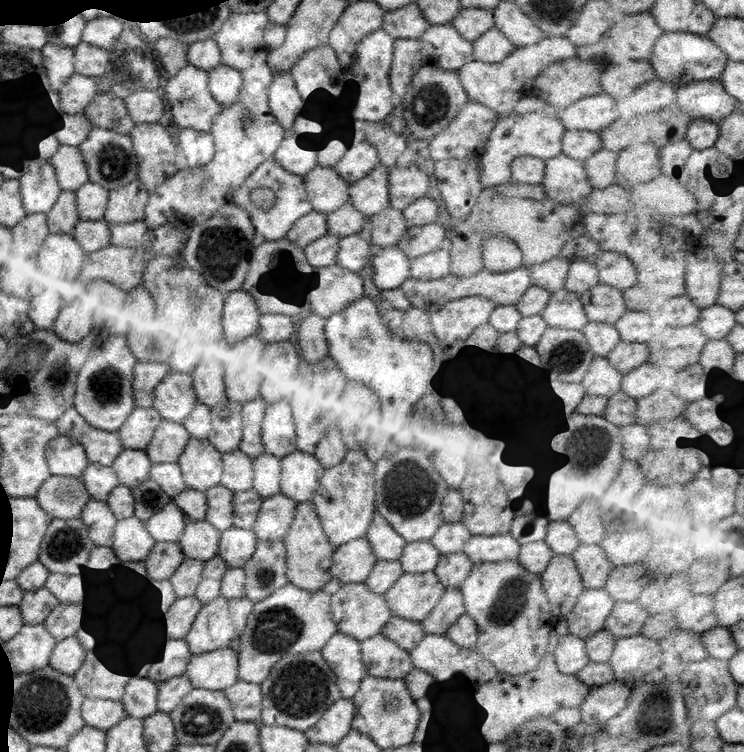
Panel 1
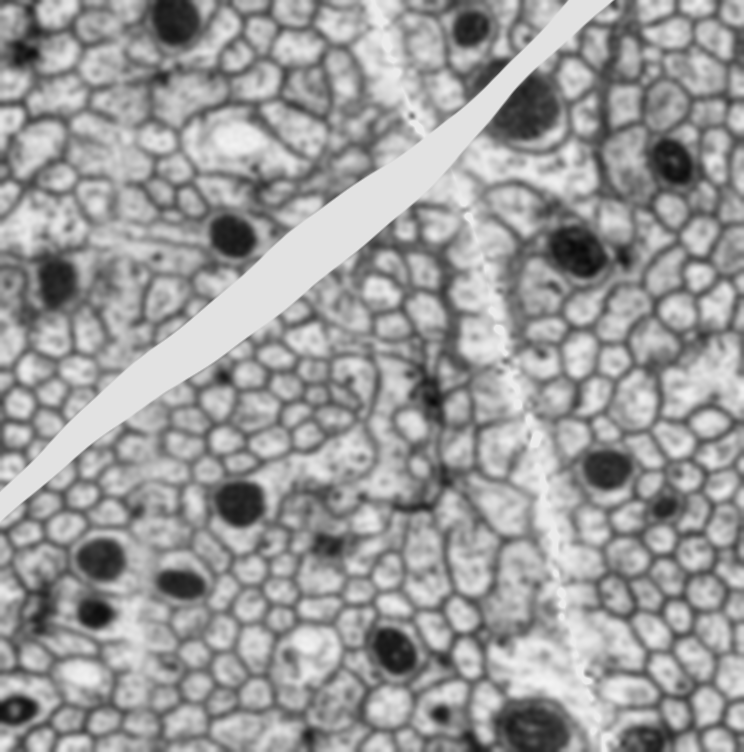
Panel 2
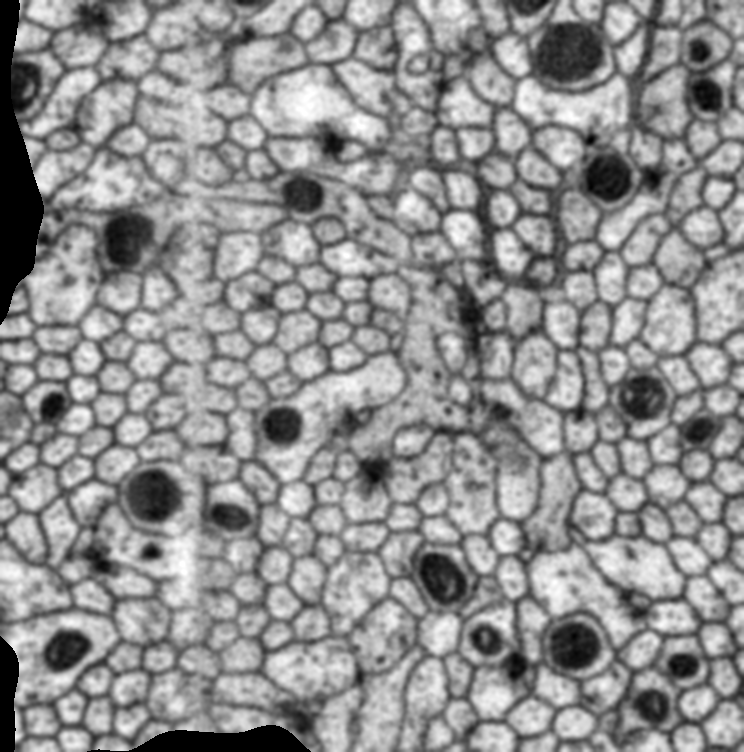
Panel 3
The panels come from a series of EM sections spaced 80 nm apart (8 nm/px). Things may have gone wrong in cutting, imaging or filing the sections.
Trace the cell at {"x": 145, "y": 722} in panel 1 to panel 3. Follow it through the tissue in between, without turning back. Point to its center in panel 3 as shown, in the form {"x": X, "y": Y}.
{"x": 725, "y": 678}

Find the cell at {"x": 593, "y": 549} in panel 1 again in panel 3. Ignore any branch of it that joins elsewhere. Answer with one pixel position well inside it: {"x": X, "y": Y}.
{"x": 277, "y": 567}

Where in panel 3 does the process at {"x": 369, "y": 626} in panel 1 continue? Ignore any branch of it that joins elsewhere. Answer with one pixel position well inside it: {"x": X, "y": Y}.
{"x": 512, "y": 573}

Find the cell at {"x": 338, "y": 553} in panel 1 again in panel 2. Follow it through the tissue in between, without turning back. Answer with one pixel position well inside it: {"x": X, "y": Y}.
{"x": 465, "y": 617}

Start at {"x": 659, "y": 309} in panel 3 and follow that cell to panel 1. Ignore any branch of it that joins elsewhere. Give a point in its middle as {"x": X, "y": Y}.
{"x": 173, "y": 398}

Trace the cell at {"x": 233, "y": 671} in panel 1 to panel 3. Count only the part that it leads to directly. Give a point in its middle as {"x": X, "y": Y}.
{"x": 670, "y": 618}

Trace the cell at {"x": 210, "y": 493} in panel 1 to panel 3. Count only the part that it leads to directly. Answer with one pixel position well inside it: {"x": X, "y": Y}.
{"x": 637, "y": 460}

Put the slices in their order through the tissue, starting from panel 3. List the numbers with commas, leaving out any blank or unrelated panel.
3, 2, 1

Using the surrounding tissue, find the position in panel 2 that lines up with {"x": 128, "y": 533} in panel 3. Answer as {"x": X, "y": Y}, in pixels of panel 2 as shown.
{"x": 76, "y": 597}

